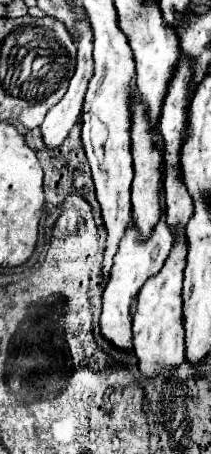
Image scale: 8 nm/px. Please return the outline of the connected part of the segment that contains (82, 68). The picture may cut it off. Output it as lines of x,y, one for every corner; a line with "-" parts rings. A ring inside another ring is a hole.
81,17
79,21
75,21
75,29
79,29
79,41
77,41
79,51
77,51
75,75
63,99
49,109
45,121
41,123
45,145
51,149
59,147
67,137
67,133
71,131
71,127
77,123
83,107
83,97
93,73
93,33
91,33
89,21

